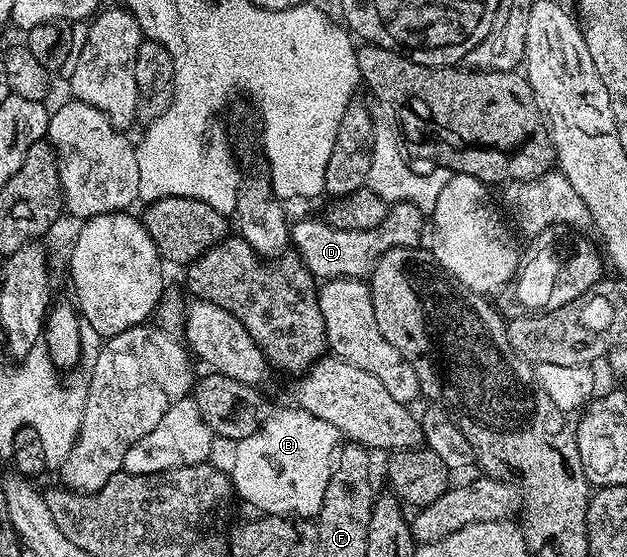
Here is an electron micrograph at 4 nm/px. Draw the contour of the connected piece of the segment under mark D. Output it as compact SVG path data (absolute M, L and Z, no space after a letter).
M411 202L393 203L382 222L370 230L338 230L326 220L320 220L300 220L290 228L290 244L295 255L320 280L369 277L382 254L392 248L419 243L422 228L426 226L423 212Z

